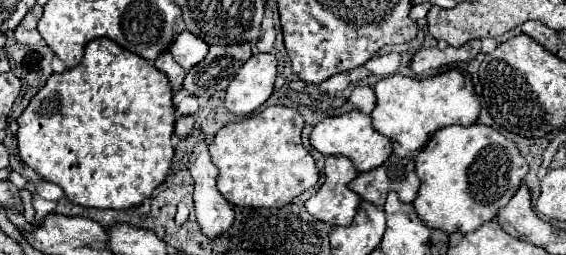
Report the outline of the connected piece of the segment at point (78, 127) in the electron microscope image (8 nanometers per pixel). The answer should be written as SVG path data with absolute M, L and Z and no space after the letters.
M93 39L87 47L85 47L85 57L83 61L73 67L67 69L65 73L53 73L45 87L31 99L29 107L21 113L21 117L17 119L19 131L17 131L17 141L19 141L19 157L23 159L23 163L31 169L35 169L43 179L59 185L65 195L69 197L69 201L83 205L83 207L97 207L97 209L129 209L129 207L137 207L143 203L143 199L147 199L153 189L157 189L169 173L171 167L171 159L173 159L173 145L171 145L171 135L175 129L175 105L173 105L173 89L167 81L165 73L159 73L159 69L155 69L153 63L149 63L147 59L129 53L127 49L119 47L115 41L111 39Z

